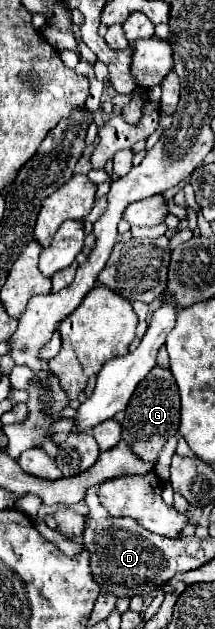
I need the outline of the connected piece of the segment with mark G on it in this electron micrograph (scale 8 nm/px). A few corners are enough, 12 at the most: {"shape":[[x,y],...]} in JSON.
{"shape":[[155,366],[135,388],[123,440],[157,462],[177,434],[179,390],[171,370]]}

